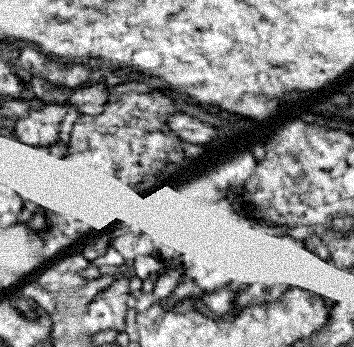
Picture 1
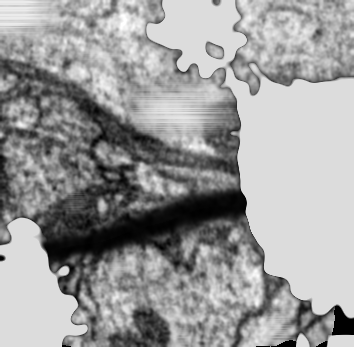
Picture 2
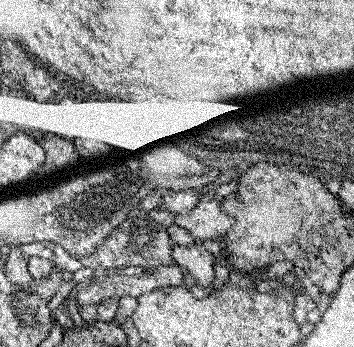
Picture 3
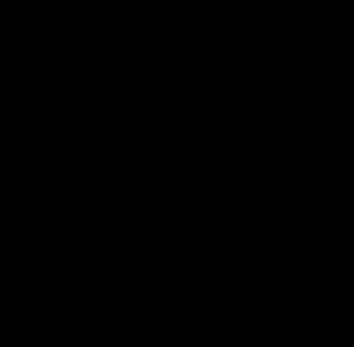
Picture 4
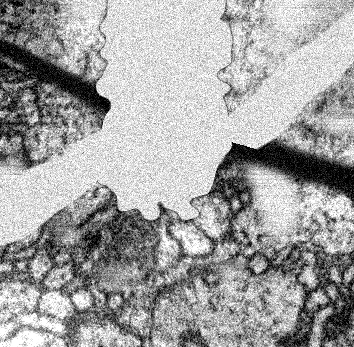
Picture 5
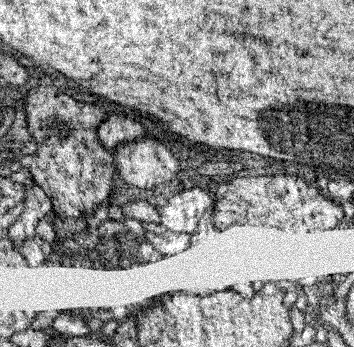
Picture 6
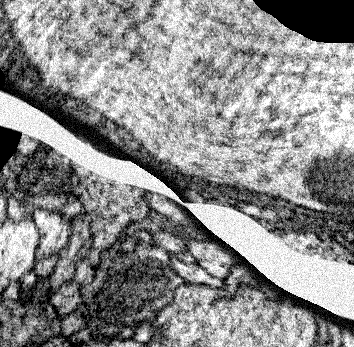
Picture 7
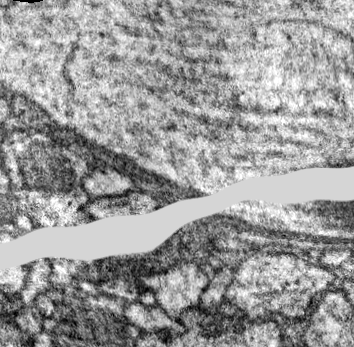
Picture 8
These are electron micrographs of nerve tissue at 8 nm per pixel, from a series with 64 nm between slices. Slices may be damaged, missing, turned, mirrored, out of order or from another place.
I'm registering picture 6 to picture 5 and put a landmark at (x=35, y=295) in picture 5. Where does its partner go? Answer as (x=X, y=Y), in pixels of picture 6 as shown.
(x=23, y=317)

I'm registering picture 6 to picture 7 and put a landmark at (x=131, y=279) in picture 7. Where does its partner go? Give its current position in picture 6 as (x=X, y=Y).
(x=95, y=250)

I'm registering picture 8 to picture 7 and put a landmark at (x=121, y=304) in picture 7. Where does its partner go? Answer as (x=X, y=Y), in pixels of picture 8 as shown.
(x=91, y=346)

